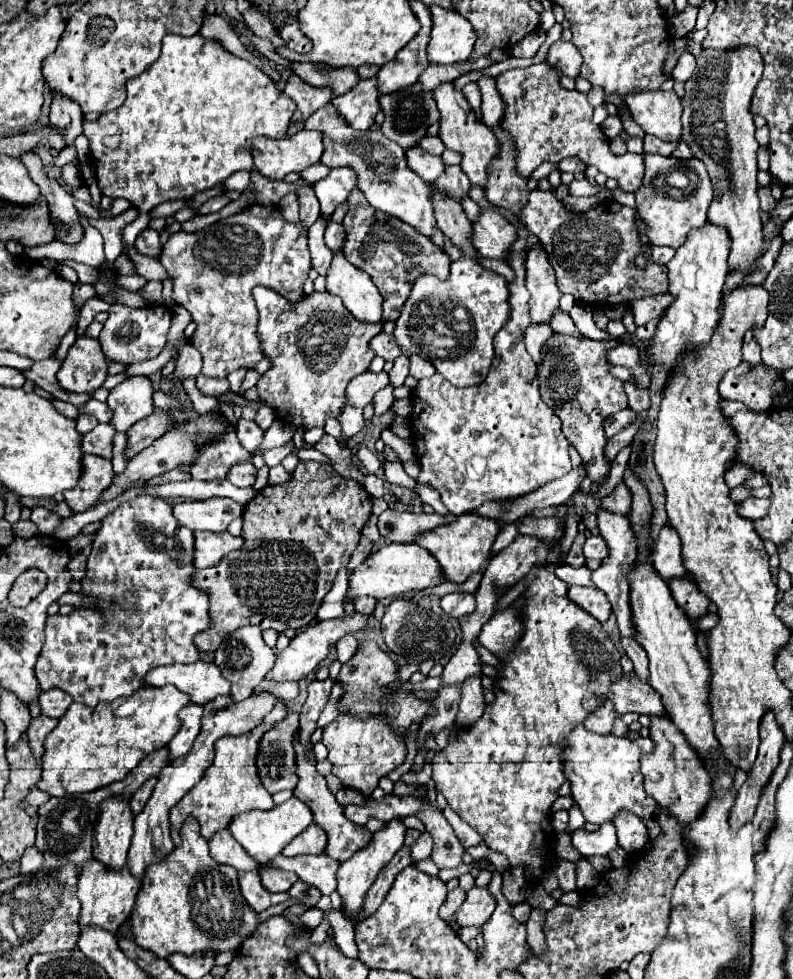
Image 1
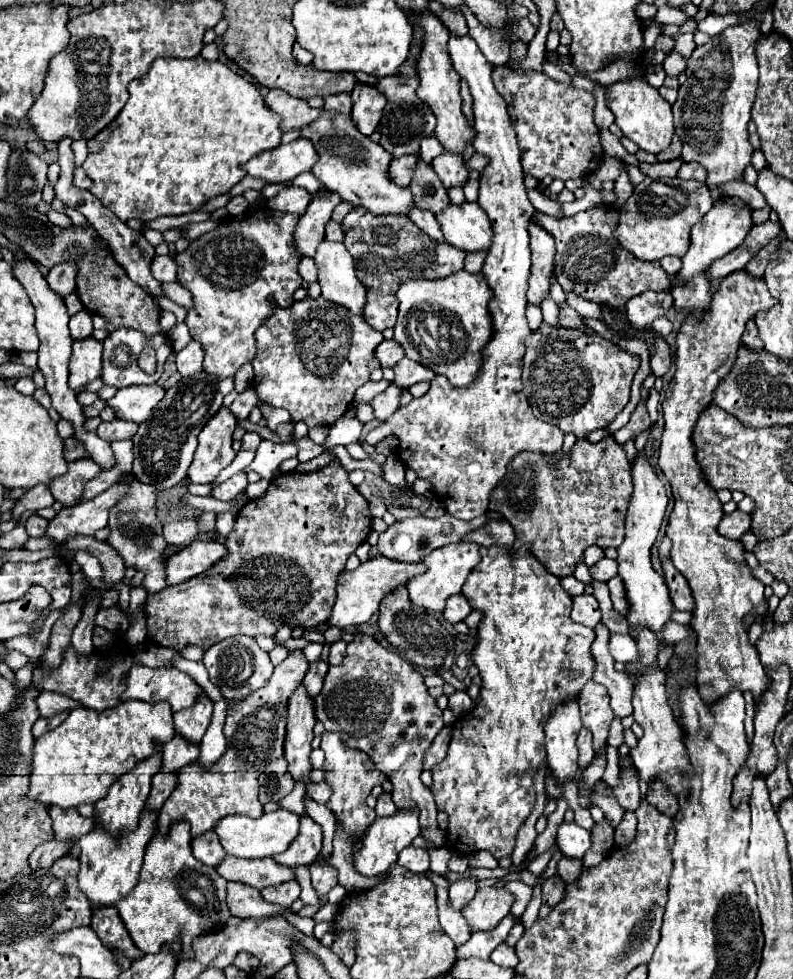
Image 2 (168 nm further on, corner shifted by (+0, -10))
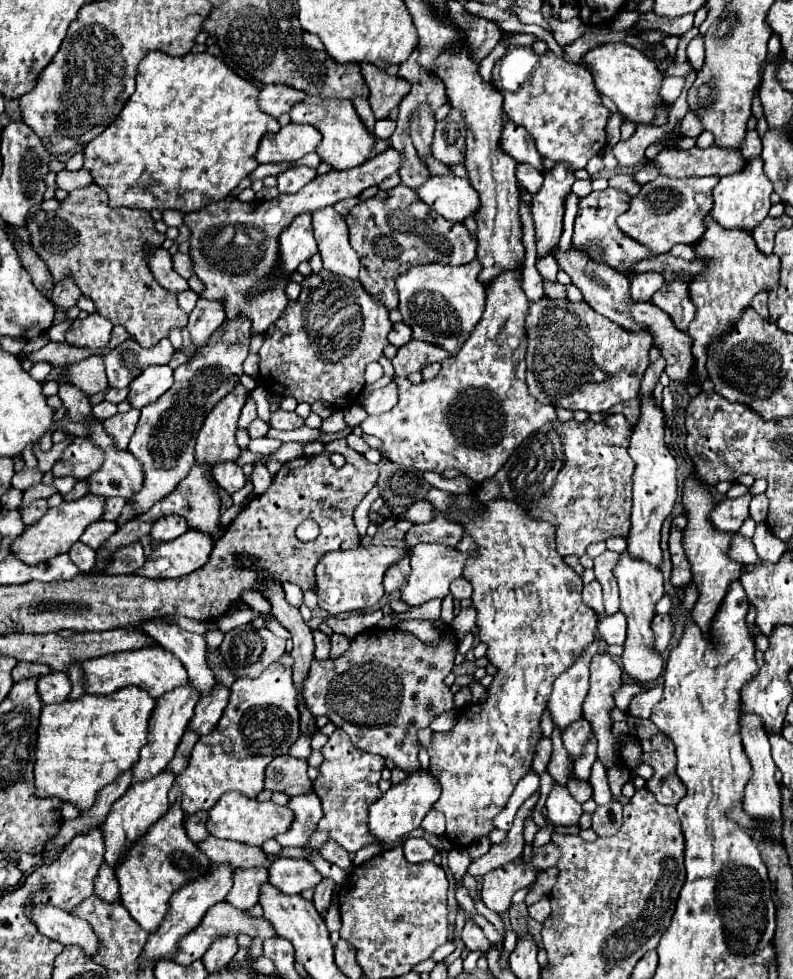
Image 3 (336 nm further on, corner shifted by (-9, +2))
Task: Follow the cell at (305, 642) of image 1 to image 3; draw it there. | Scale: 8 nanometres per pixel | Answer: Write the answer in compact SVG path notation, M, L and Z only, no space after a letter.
M272 663L272 667L268 667L258 679L236 679L230 687L230 701L216 731L198 739L186 771L176 777L182 791L182 809L188 815L210 811L226 791L238 791L256 799L264 789L266 765L276 755L286 755L298 739L298 719L292 667Z

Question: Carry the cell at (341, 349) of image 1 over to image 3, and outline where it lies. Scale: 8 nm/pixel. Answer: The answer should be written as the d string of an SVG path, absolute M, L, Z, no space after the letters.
M320 271L320 273L312 273L312 275L308 275L306 279L304 279L304 283L302 283L302 293L300 293L300 297L296 299L296 301L290 301L288 303L288 307L284 309L284 313L282 313L282 317L276 321L276 323L272 323L272 327L268 327L268 331L264 333L264 343L262 343L262 349L260 349L260 383L262 383L262 387L270 393L270 395L290 395L290 397L294 397L298 403L316 403L316 401L326 401L326 403L330 403L330 405L334 405L334 407L340 407L342 403L350 403L352 401L352 405L356 403L356 399L358 399L358 393L364 389L364 369L366 369L366 365L368 363L372 363L372 361L378 361L382 355L384 355L384 347L388 345L388 339L386 339L386 335L390 333L390 329L392 329L392 323L390 323L390 319L388 319L388 311L384 309L384 305L380 305L380 303L376 303L376 299L372 297L372 295L368 295L366 291L364 291L364 287L358 283L358 281L352 281L352 279L346 279L346 277L342 277L342 275L332 275L330 271Z

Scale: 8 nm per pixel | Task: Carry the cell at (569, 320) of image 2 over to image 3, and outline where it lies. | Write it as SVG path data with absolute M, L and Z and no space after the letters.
M544 281L544 291L546 291L546 297L550 299L566 299L566 287L560 285L558 281L556 283L550 283L550 281Z

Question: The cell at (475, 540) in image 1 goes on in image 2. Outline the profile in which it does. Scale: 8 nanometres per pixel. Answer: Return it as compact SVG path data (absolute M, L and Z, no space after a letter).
M451 543L451 547L435 549L433 553L429 553L423 559L423 565L427 567L427 571L421 573L419 577L409 579L409 583L407 583L411 603L419 605L423 609L429 609L429 611L443 611L447 597L461 593L461 587L463 587L467 575L473 571L473 567L479 563L479 559L481 559L479 545L475 545L475 543Z

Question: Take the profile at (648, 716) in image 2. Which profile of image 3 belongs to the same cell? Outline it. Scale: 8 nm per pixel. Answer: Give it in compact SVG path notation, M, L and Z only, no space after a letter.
M626 551L622 553L614 573L616 573L618 585L620 585L620 611L628 619L628 637L626 637L624 653L622 653L624 671L642 685L652 683L664 671L664 657L660 651L656 651L654 635L652 635L652 619L656 617L656 605L664 597L662 573L660 573L660 569L650 567L644 561L632 559Z

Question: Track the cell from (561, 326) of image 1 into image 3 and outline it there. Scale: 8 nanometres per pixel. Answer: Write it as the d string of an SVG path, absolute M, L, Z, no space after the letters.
M546 255L546 257L538 259L536 268L544 279L548 279L548 281L556 281L559 266L552 255Z

